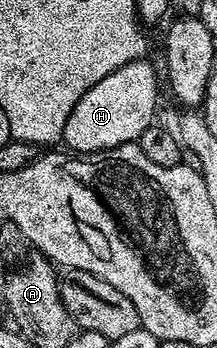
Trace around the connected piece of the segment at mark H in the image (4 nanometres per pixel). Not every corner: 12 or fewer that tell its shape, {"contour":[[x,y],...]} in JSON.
{"contour":[[148,60],[102,76],[74,104],[63,145],[91,156],[153,125]]}

